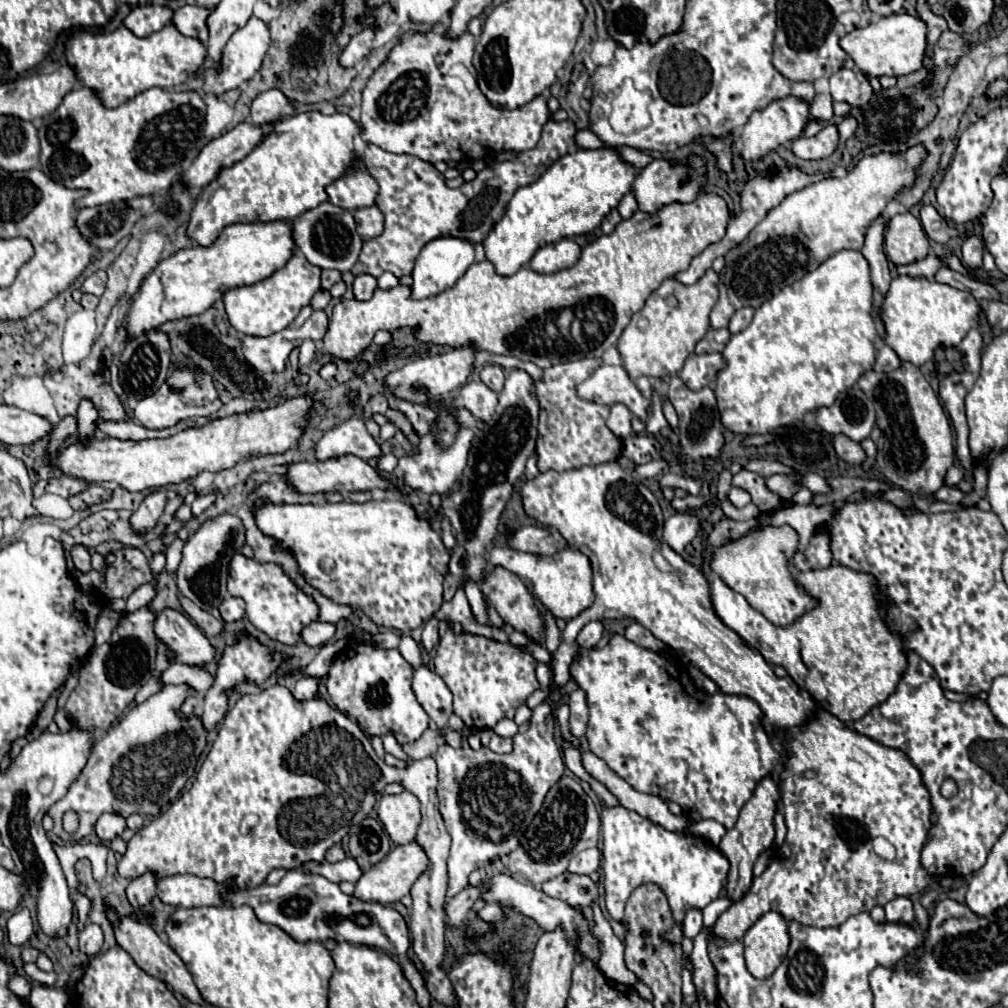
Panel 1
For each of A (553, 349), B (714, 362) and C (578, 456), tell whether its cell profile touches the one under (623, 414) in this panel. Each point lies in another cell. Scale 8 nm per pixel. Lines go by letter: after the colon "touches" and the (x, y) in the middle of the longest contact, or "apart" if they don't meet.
A: apart
B: apart
C: touches (608, 427)

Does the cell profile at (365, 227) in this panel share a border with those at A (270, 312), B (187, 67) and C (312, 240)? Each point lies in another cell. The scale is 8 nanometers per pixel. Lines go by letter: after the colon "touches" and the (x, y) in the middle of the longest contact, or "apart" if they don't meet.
A: apart
B: apart
C: touches (356, 227)

